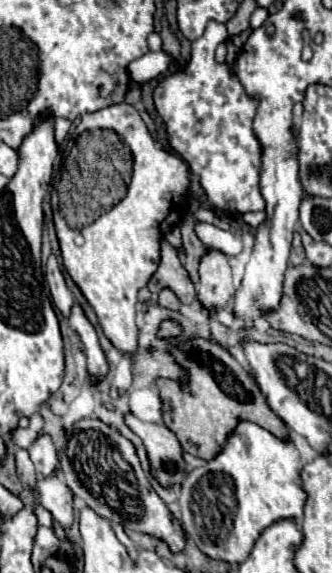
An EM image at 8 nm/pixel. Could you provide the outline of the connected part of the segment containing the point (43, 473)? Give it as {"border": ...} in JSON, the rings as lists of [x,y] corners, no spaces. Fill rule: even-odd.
{"border":[[[41,435],[31,447],[29,447],[29,455],[31,455],[31,461],[35,465],[35,471],[37,471],[37,479],[43,481],[47,477],[51,477],[55,465],[57,465],[57,449],[51,441],[49,435]]]}

